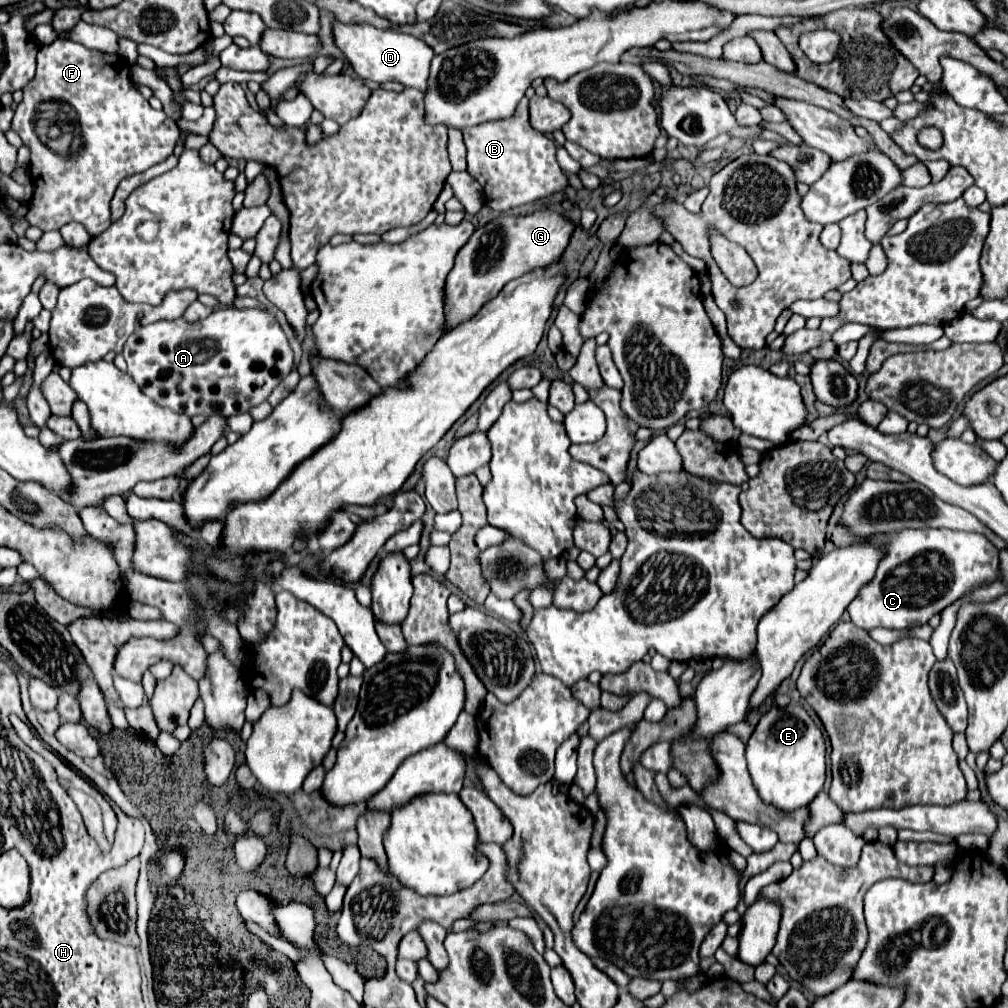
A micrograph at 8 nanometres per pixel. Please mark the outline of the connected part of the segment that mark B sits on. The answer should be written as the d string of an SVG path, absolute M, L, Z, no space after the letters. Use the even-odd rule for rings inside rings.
M528 98L520 100L510 118L464 128L462 132L468 148L468 174L482 184L490 208L510 210L568 188L568 180L556 162L556 144L528 122Z

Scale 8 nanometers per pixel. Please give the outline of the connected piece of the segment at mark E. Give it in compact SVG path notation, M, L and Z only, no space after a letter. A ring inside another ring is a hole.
M790 704L786 708L774 706L760 718L754 734L750 736L750 740L746 744L746 762L748 762L750 778L752 778L754 788L762 802L774 804L780 810L798 810L798 808L808 806L824 786L824 780L826 780L824 736L802 706L798 706L798 704Z

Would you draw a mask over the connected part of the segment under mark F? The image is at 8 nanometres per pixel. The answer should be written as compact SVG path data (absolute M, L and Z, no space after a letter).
M56 40L38 50L36 76L22 92L24 98L14 112L12 130L20 134L32 152L30 180L36 190L28 204L26 222L42 230L60 230L68 222L80 222L92 236L102 234L112 224L110 200L120 180L164 162L180 138L176 122L156 112L138 92L138 86L130 78L130 64L124 58L90 50L70 40Z

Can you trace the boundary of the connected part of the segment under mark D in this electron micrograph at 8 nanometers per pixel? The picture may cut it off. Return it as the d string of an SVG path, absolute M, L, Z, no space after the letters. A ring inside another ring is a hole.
M338 20L332 26L332 34L334 34L334 44L340 48L344 58L352 64L354 72L362 80L370 80L376 84L394 80L402 82L404 86L418 88L422 92L426 90L426 80L434 50L426 46L422 40L410 34L398 34L394 30L378 30L370 24L342 24Z

